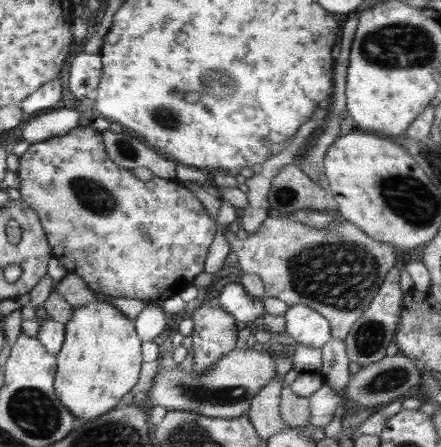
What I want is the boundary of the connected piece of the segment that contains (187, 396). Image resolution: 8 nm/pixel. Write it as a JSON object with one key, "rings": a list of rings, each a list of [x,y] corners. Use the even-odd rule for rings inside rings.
{"rings":[[[235,347],[203,372],[195,372],[194,368],[192,372],[183,372],[180,363],[175,363],[171,370],[160,364],[150,387],[147,405],[165,407],[167,412],[189,411],[208,417],[234,419],[247,414],[253,397],[275,376],[275,362],[269,351]]]}

